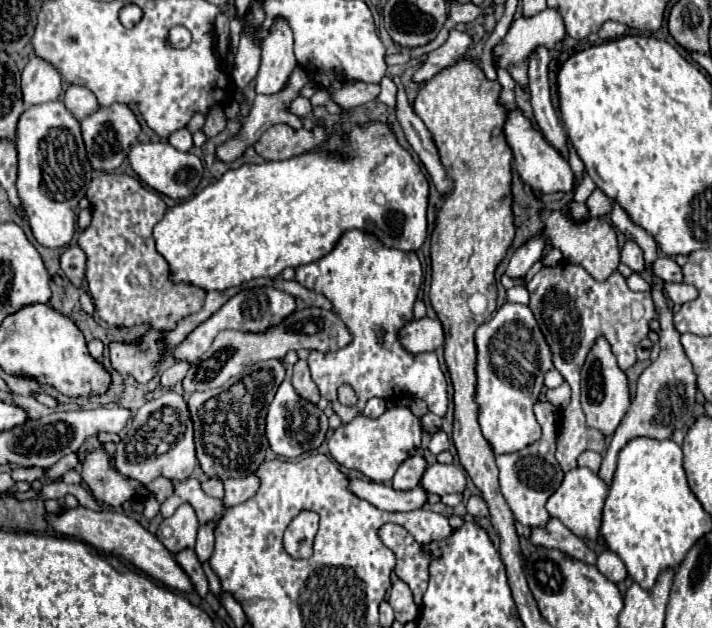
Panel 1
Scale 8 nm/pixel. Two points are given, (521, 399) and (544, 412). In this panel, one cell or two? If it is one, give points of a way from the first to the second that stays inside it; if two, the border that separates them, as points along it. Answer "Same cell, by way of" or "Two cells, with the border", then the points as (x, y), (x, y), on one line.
Two cells, with the border (496, 455), (521, 451), (523, 448), (528, 448), (531, 444), (541, 439), (542, 425), (535, 418), (533, 410), (535, 402), (539, 400)

